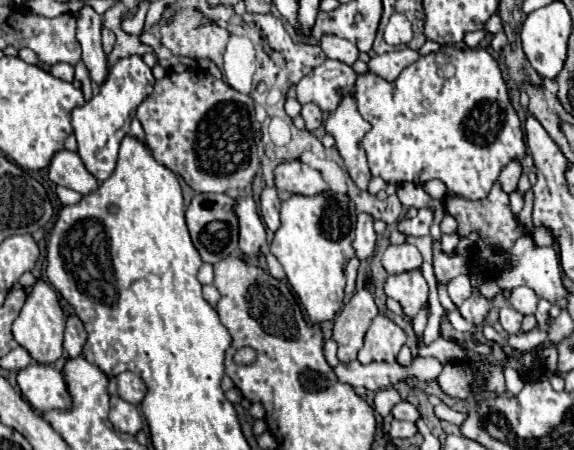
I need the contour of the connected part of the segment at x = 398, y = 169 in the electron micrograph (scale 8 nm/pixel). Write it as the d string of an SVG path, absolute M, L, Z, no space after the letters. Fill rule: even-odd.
M456 44L442 46L440 50L444 52L420 56L418 62L404 68L404 72L400 72L394 82L388 82L372 72L358 76L358 112L366 122L372 124L372 130L366 132L362 140L362 148L366 150L372 176L380 176L388 184L424 184L436 178L446 184L446 192L450 196L482 200L498 182L500 170L512 160L522 160L526 156L526 142L520 118L510 104L500 68L486 50L462 48Z

